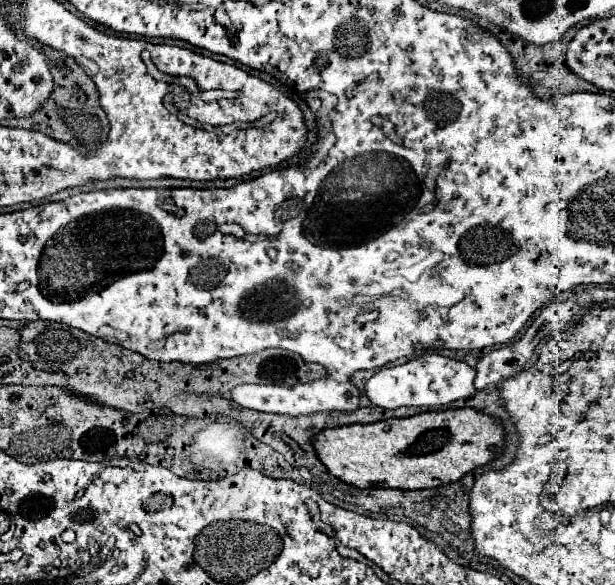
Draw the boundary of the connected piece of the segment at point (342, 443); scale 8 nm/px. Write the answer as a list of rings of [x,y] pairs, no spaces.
[[[473,408],[459,410],[435,410],[423,412],[409,418],[389,418],[371,424],[351,424],[339,428],[325,428],[311,438],[317,458],[323,466],[355,488],[399,488],[399,490],[421,490],[449,484],[465,476],[477,466],[491,462],[503,446],[503,428],[495,418],[477,412]]]

